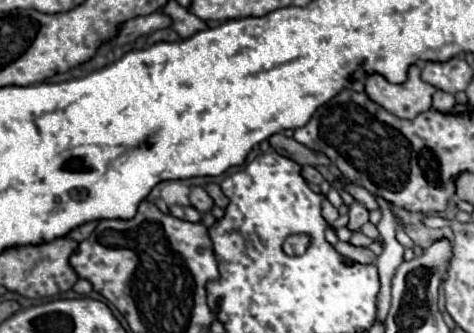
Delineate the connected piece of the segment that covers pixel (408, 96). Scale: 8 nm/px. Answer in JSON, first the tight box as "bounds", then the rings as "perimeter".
{"bounds":[365,66,435,118],"perimeter":[[[411,66],[403,84],[391,84],[381,74],[369,74],[365,78],[365,94],[387,112],[397,118],[415,118],[431,110],[431,98],[435,88],[421,80],[421,68]]]}

